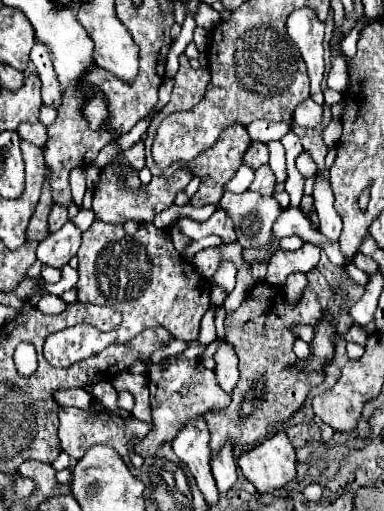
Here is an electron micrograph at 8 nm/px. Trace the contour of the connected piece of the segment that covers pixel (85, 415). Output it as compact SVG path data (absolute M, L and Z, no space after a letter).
M94 399L94 403L90 403L88 409L78 409L78 407L60 407L58 411L58 419L60 419L60 431L58 431L58 437L60 437L60 445L62 445L62 451L66 451L72 459L80 459L86 449L94 443L104 443L104 445L110 445L112 449L118 451L118 455L122 459L130 457L130 451L126 449L126 443L128 443L128 437L134 437L136 435L136 441L140 439L140 433L138 433L138 425L140 427L152 427L152 423L142 423L138 421L130 411L122 411L122 409L116 409L116 411L108 411L102 401Z

